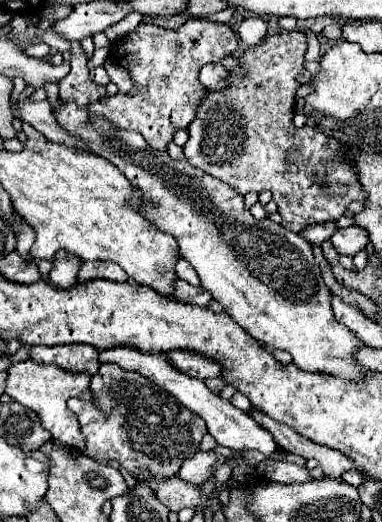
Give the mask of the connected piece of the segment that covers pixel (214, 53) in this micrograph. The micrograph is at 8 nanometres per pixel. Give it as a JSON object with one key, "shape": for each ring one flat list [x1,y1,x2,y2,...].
{"shape":[[189,18,177,30,161,28,155,24,141,22,133,32,125,34,109,50,109,60,129,70,133,90,129,94,105,96,89,106,93,114,101,114,117,128,137,130,155,150,167,150,175,130,187,128,199,102,205,98,205,86,199,82,201,66,219,62,237,50,237,34,227,24,217,24,207,18]]}

